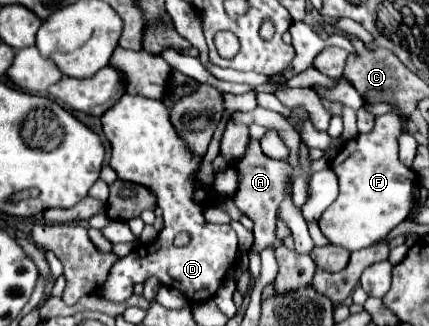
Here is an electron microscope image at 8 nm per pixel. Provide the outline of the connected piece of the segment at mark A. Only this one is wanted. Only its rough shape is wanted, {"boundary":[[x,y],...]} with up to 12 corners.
{"boundary":[[250,139],[232,199],[254,221],[254,251],[278,249],[276,211],[294,177]]}

